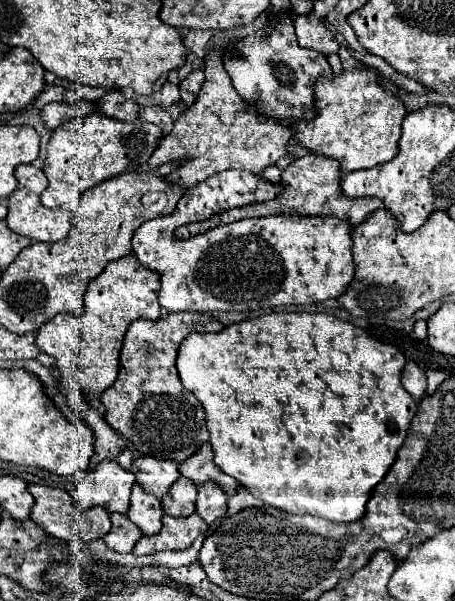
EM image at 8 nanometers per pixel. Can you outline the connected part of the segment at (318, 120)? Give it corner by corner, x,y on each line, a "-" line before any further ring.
354,69
352,73
342,73
332,79
320,77
314,83
314,109
316,115
312,121
290,123
296,145
316,155
338,159
342,175
370,169
396,157
406,107
398,97
382,91
376,69

